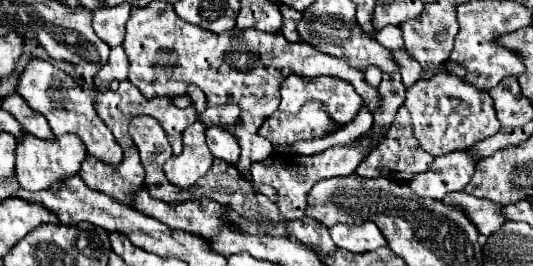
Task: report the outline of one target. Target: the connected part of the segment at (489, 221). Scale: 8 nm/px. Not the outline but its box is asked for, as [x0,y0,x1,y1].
[443,191,507,237]

